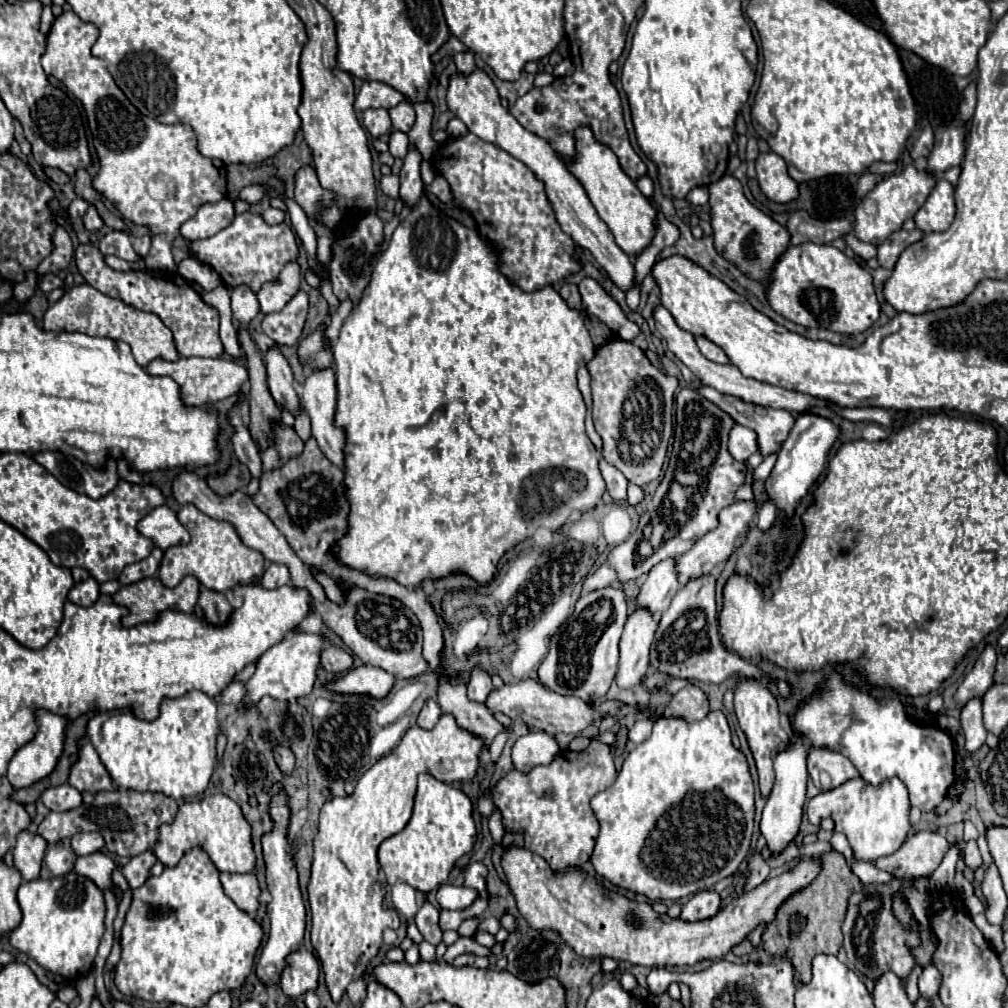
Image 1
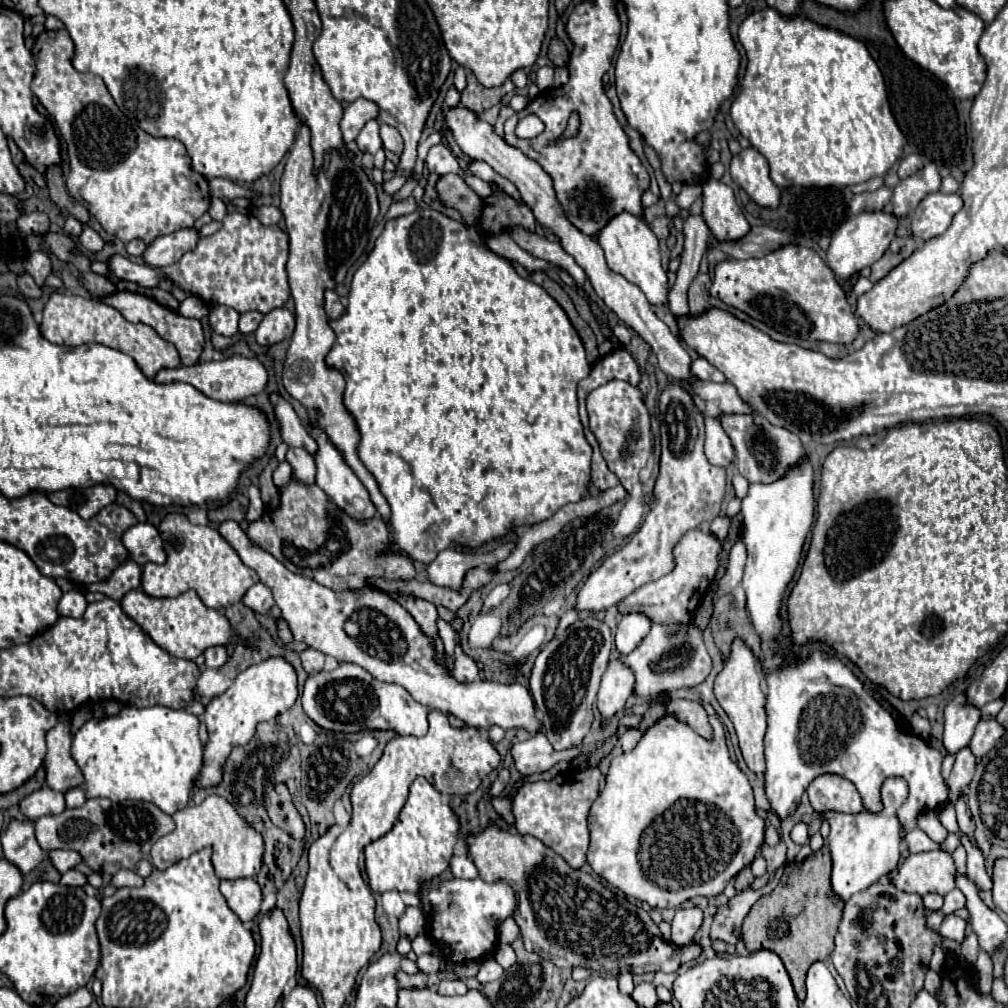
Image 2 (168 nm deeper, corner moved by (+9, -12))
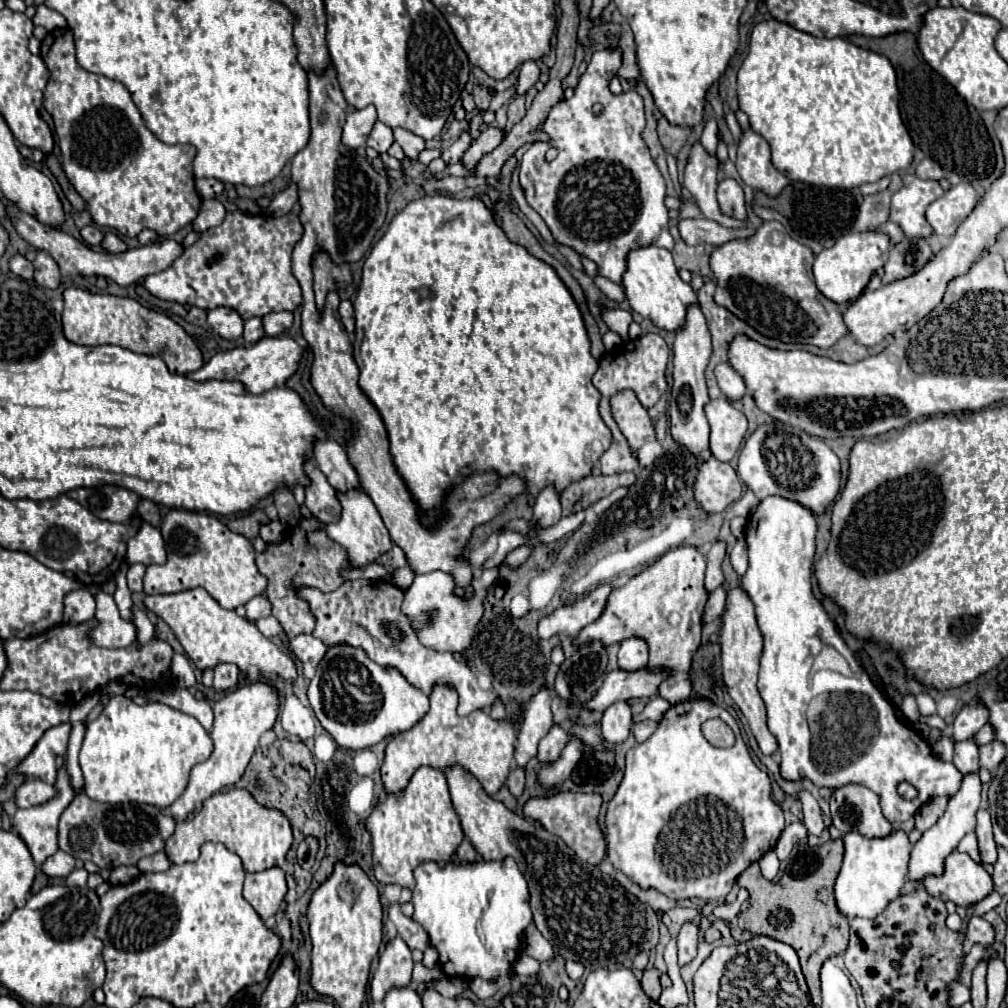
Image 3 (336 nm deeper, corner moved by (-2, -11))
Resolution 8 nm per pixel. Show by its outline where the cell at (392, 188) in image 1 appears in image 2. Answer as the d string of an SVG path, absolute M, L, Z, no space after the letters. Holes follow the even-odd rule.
M398 168L398 170L396 170L396 176L394 176L390 182L384 182L384 190L386 190L388 194L396 194L406 182L408 182L408 178L406 178L404 172Z

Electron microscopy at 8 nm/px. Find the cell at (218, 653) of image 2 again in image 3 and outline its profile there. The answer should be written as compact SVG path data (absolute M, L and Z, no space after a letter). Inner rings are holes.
M219 663L215 667L215 681L213 681L213 687L217 691L227 691L227 689L233 689L237 687L239 683L239 669L237 665L231 665L231 663Z

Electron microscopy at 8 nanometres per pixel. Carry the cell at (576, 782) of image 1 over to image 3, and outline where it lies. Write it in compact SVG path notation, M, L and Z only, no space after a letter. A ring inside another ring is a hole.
M555 791L545 797L531 797L523 805L523 815L539 821L549 833L555 833L565 841L569 849L573 849L579 859L589 861L591 865L599 865L605 857L605 837L599 827L599 811L601 811L601 795L599 793L573 793L573 791Z

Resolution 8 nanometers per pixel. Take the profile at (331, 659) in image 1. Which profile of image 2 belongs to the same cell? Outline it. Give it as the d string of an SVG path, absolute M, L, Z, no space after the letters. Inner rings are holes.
M306 648L300 652L300 660L302 660L302 668L308 674L316 674L324 668L324 654L314 650L314 648Z

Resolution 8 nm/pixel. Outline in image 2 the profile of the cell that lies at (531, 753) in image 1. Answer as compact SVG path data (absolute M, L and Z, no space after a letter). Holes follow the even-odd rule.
M538 732L536 736L512 746L512 758L516 762L518 772L524 776L546 772L556 762L562 762L562 760L570 762L578 754L580 754L578 748L576 750L564 750L564 752L556 754L556 750L552 750L552 744L548 742L548 738L542 732Z

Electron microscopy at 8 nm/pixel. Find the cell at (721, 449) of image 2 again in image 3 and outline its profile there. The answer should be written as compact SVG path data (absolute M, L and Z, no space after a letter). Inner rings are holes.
M723 397L705 405L705 413L711 425L711 453L719 461L731 461L747 431L747 419L741 411L729 405Z

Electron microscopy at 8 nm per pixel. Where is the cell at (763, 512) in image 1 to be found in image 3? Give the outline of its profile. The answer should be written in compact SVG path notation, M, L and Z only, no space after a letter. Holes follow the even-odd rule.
M721 585L721 587L717 587L711 595L709 595L709 599L707 599L707 605L705 605L705 615L703 615L703 623L711 623L713 619L717 619L721 613L723 613L723 609L725 609L725 599L727 597L727 589Z

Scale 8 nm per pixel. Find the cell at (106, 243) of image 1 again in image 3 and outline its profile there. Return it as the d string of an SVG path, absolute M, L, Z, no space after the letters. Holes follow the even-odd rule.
M239 209L229 211L225 221L219 227L211 227L201 233L199 241L183 251L183 255L165 271L147 275L143 285L145 289L165 301L197 305L205 311L215 307L231 307L239 311L243 319L265 317L273 311L295 311L301 305L301 287L291 273L291 251L293 245L301 239L303 227L297 213L287 213L283 217L271 215L247 215Z

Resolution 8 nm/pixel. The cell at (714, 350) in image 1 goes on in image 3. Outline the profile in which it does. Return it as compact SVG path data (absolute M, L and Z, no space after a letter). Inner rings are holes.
M719 363L715 367L715 377L717 377L719 389L723 391L725 397L739 399L745 395L745 383L743 383L741 375L729 363Z

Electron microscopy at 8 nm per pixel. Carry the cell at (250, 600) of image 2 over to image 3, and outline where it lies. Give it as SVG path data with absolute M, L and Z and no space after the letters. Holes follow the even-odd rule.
M259 595L259 597L253 597L247 605L245 605L245 609L247 609L247 619L249 621L257 621L257 619L261 619L261 617L267 617L267 615L271 615L271 603L269 603L269 599L265 597L265 595Z

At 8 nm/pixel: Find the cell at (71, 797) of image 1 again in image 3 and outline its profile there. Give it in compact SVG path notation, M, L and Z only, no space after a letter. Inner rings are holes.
M31 779L27 783L23 783L17 793L15 793L15 803L17 807L25 809L25 807L35 807L35 805L41 805L41 803L47 803L51 801L51 797L55 797L57 789L55 785L47 785L45 781L39 781L39 779Z

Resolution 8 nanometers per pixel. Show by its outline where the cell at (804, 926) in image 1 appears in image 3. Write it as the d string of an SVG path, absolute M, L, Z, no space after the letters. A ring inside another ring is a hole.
M831 839L821 847L807 847L799 851L777 883L767 881L761 875L757 863L747 867L737 879L737 885L745 887L751 895L749 907L739 913L739 927L747 929L753 935L767 935L771 939L783 941L797 951L813 1005L821 1003L819 969L823 961L833 955L841 955L847 949L849 941L849 921L847 917L843 917L843 913L839 913L833 895L833 885L841 869L841 861L843 841Z

